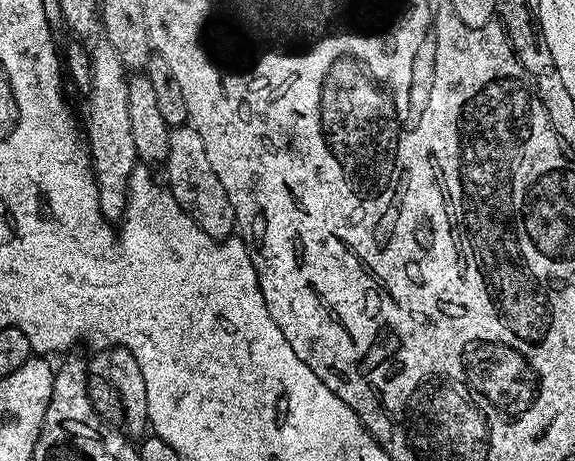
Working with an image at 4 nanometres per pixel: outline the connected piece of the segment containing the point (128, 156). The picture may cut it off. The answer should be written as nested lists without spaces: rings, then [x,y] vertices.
[[[105,40],[95,41],[89,47],[89,54],[92,82],[88,97],[90,115],[86,118],[86,126],[84,122],[84,141],[94,167],[94,180],[98,184],[98,199],[102,214],[108,220],[118,220],[125,215],[130,177],[140,162],[136,143],[132,140],[132,123],[128,116],[130,80],[124,60],[120,60],[112,44]]]

